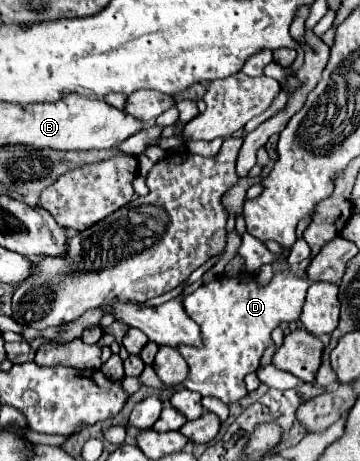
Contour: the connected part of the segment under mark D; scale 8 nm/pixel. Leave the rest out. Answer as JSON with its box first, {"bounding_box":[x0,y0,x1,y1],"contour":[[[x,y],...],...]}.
{"bounding_box":[178,270,310,404],"contour":[[[242,270],[236,276],[222,274],[184,296],[184,312],[200,326],[202,346],[178,346],[190,366],[182,388],[200,396],[220,398],[224,404],[242,400],[248,394],[244,376],[258,370],[264,350],[274,344],[270,338],[272,330],[282,322],[298,320],[310,284],[308,278],[296,276],[292,270],[278,270],[266,286],[260,286],[256,274]]]}

